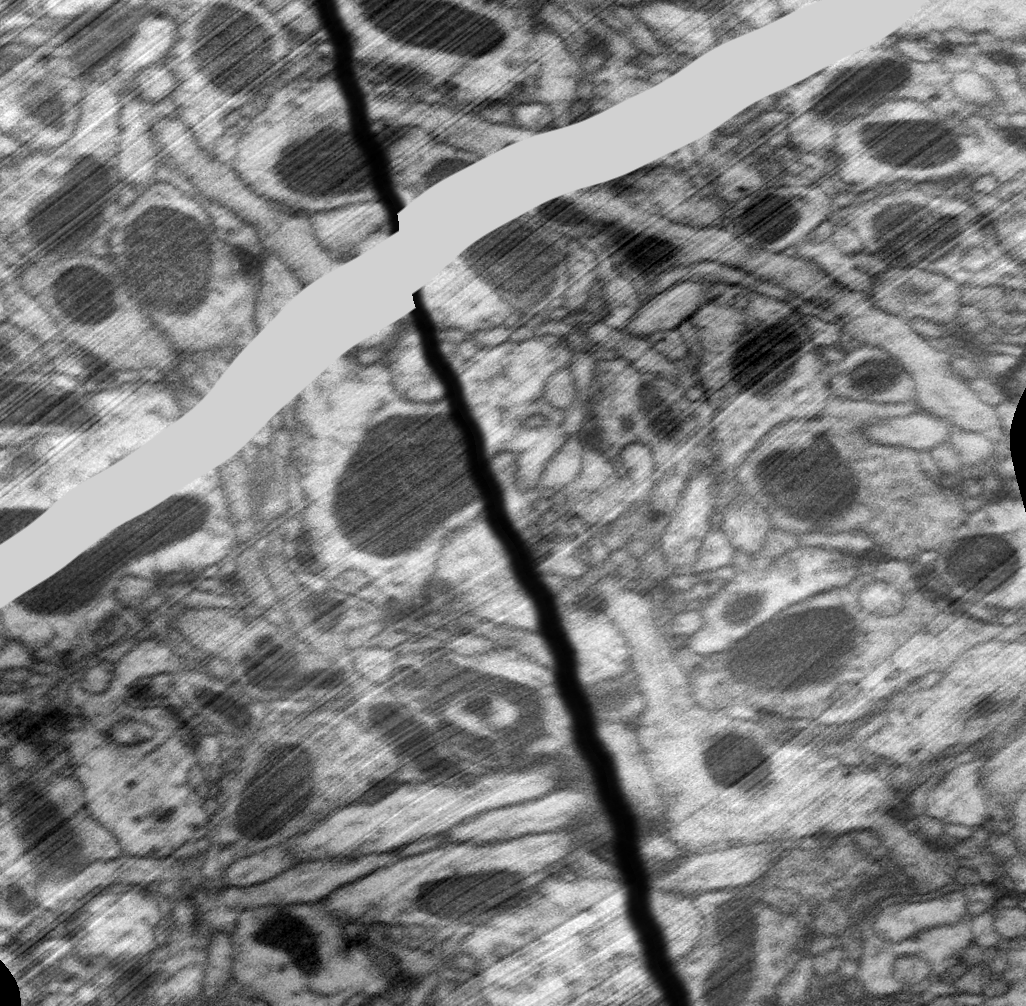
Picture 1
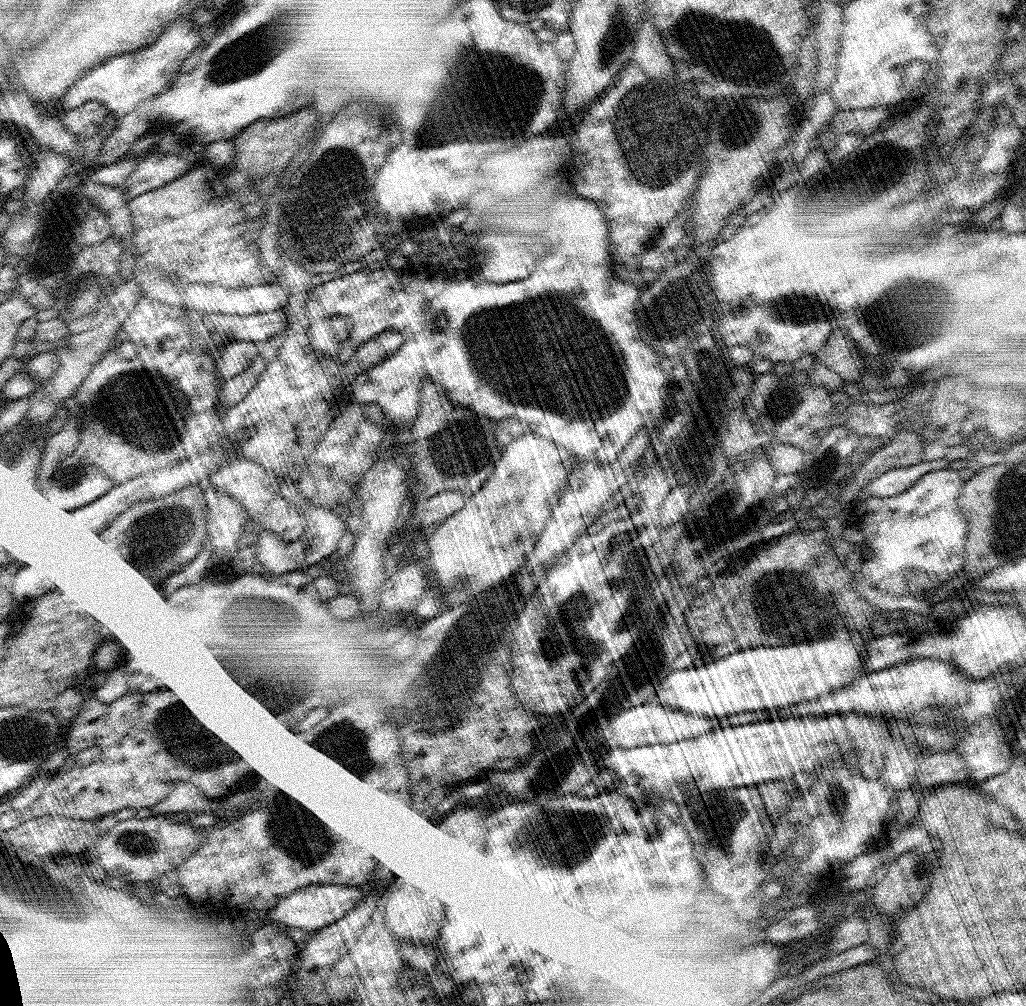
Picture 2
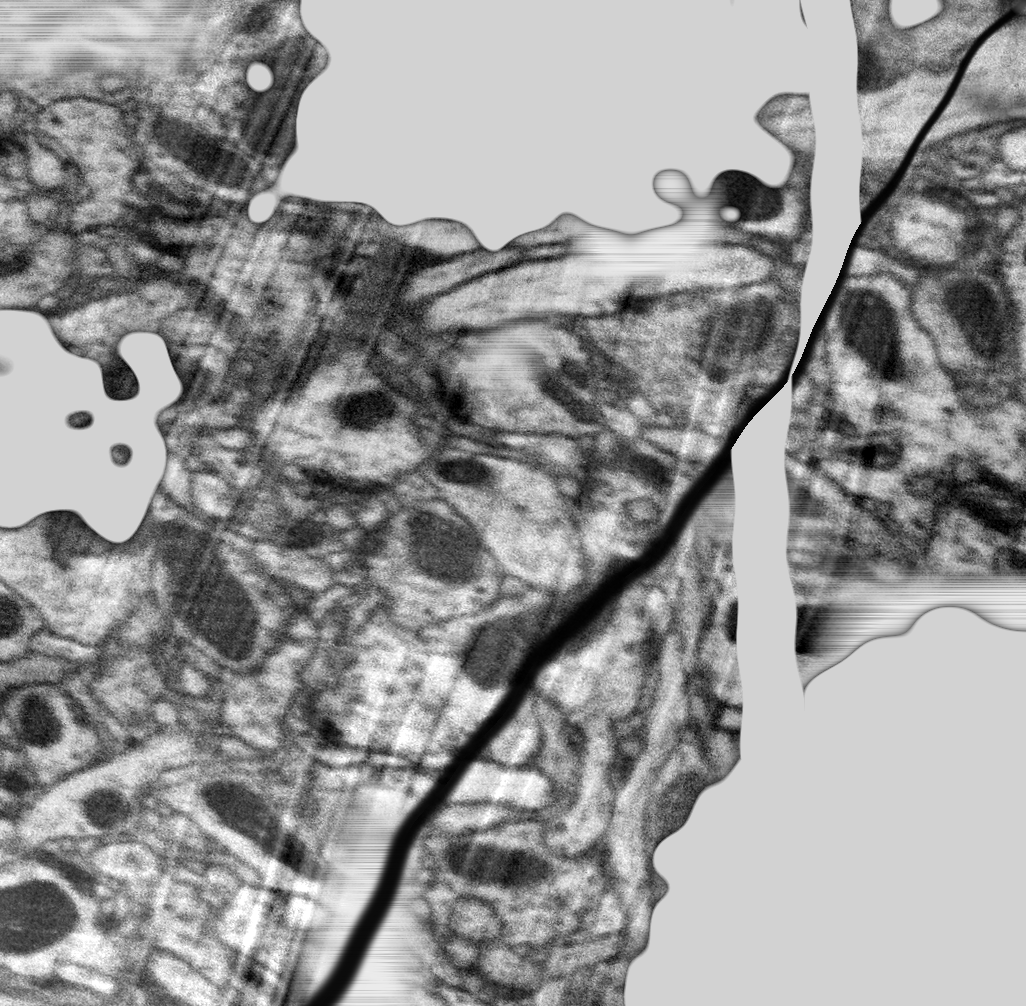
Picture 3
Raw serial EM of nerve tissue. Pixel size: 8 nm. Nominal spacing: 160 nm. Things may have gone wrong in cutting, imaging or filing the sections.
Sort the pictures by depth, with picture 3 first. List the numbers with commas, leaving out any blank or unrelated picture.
3, 1, 2

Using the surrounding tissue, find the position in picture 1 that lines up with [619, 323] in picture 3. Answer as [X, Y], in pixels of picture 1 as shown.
[386, 770]

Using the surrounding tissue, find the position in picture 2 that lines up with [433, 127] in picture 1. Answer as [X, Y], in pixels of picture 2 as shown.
[332, 112]

